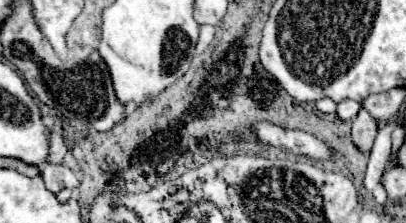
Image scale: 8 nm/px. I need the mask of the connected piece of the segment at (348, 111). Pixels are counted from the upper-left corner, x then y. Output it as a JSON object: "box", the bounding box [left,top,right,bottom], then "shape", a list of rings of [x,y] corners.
{"box":[338,99,360,121],"shape":[[[346,99],[346,101],[340,101],[338,103],[338,115],[344,119],[344,121],[348,121],[348,119],[352,119],[356,113],[360,111],[360,103],[358,101],[352,101],[352,99]]]}

